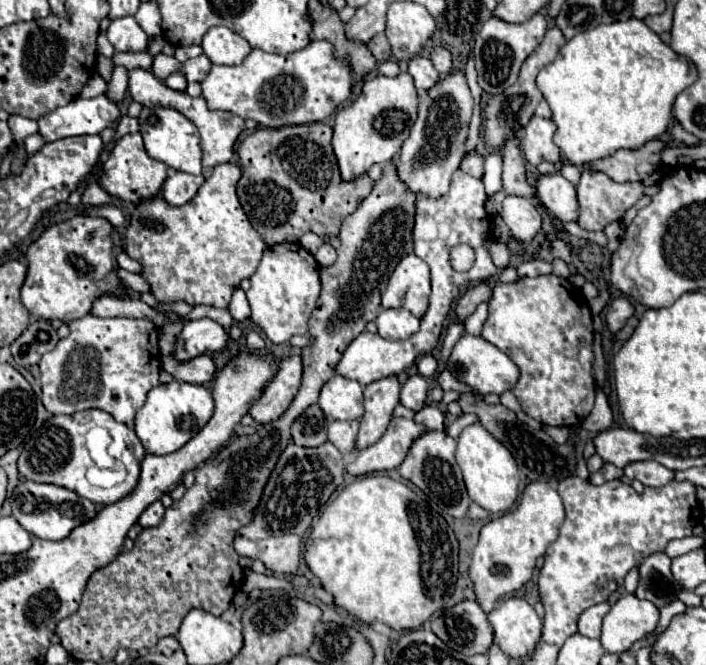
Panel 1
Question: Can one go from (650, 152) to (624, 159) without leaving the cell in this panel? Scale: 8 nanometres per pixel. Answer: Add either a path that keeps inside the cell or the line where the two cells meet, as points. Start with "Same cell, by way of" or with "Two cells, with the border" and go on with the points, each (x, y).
Same cell, by way of (637, 160)

